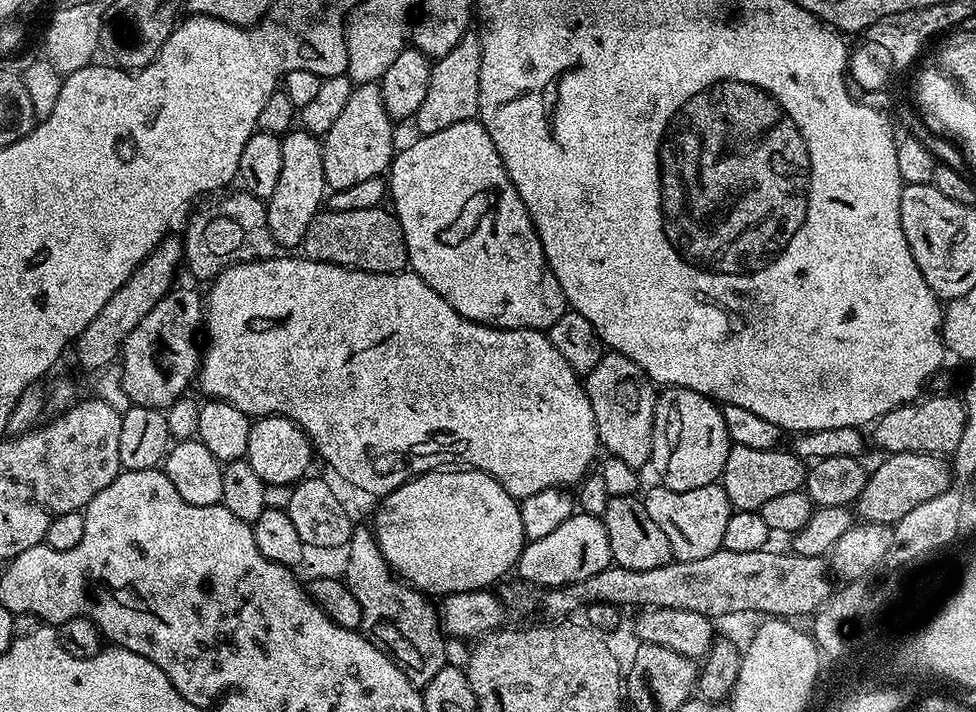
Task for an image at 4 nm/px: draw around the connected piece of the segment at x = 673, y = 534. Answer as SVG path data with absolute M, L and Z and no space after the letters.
M719 483L698 486L698 490L670 490L663 486L655 486L642 499L646 506L646 514L666 534L666 542L670 542L670 550L676 560L697 560L706 558L706 554L714 554L724 547L722 533L726 531L726 522L730 522L734 511L726 490Z

